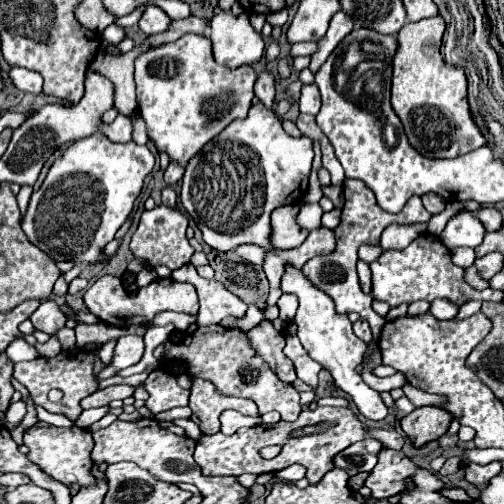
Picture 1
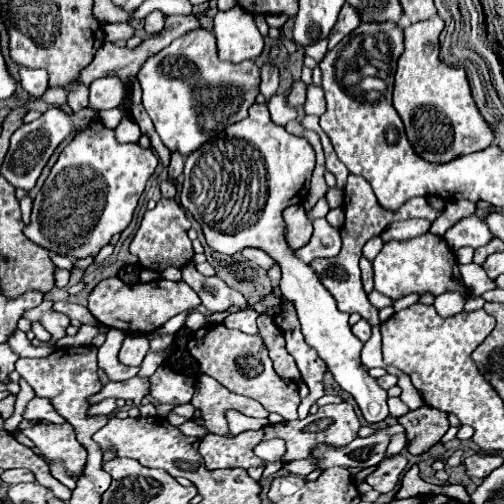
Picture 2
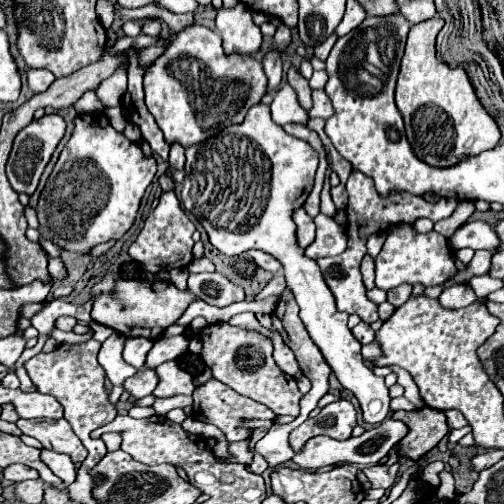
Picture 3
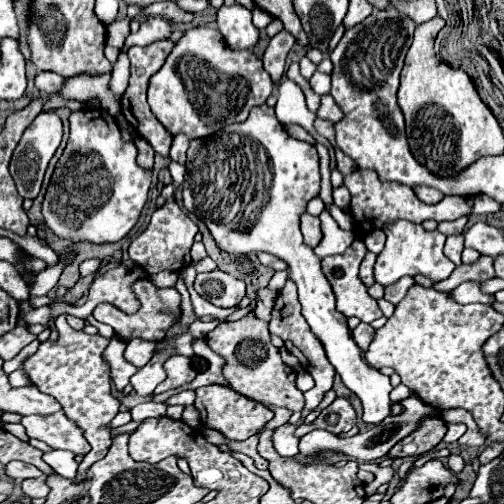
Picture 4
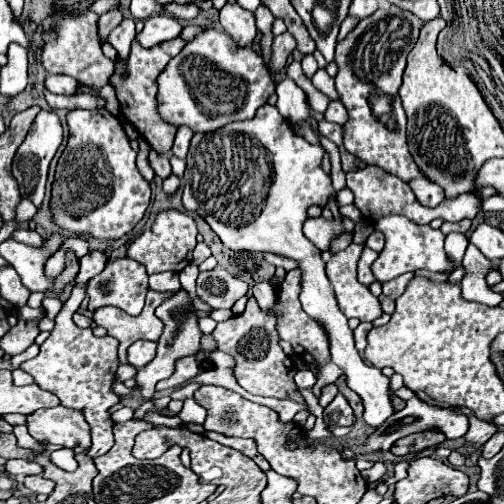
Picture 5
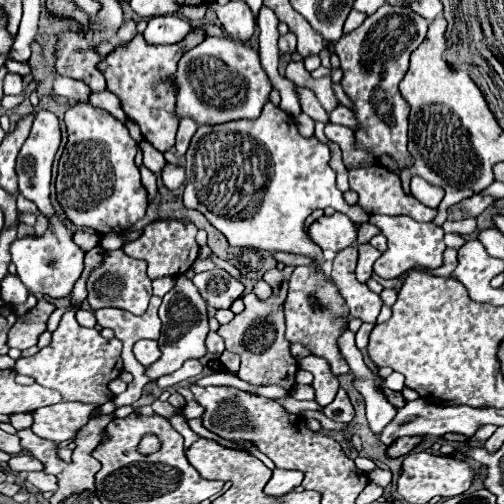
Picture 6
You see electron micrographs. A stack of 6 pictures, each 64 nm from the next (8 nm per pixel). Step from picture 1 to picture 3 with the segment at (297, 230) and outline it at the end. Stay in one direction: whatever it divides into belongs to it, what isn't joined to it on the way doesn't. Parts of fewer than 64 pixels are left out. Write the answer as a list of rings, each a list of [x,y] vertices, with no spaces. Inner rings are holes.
[[[298,208],[294,212],[294,220],[296,220],[296,226],[298,226],[298,238],[300,238],[300,246],[302,248],[308,248],[314,238],[316,238],[316,224],[314,220],[306,214],[304,208]]]

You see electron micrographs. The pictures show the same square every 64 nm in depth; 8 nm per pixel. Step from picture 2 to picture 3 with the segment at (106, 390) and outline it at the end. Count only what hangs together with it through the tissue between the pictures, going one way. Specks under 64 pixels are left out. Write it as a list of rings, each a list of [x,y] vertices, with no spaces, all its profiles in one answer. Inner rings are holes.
[[[142,368],[132,378],[126,380],[124,390],[128,390],[136,400],[140,400],[140,398],[152,394],[154,388],[156,388],[156,384],[158,384],[156,370],[154,368]]]

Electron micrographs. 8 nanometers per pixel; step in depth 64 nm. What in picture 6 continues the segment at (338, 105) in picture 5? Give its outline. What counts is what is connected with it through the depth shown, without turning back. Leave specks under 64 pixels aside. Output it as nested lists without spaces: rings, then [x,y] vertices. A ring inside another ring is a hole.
[[[338,106],[334,112],[330,112],[330,122],[340,124],[340,126],[348,126],[352,130],[356,130],[356,126],[358,126],[358,120],[356,120],[354,112],[346,106]]]

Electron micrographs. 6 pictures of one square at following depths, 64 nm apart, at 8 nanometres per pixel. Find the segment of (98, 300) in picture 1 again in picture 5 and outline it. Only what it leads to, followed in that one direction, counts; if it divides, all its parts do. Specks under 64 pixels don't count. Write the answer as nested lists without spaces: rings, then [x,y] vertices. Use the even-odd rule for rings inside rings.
[[[150,290],[146,296],[146,306],[142,310],[140,316],[128,316],[124,310],[114,308],[114,306],[104,306],[98,308],[92,318],[98,326],[104,326],[108,330],[110,336],[114,336],[120,342],[120,362],[122,364],[130,364],[128,362],[128,346],[136,340],[158,340],[162,334],[162,320],[154,314],[154,310],[164,302],[164,298],[168,298],[170,294],[160,294]]]

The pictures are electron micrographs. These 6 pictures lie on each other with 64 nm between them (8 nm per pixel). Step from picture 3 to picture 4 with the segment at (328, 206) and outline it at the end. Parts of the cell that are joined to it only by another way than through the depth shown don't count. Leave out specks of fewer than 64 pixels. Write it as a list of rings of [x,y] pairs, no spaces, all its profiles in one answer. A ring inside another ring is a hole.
[[[282,80],[280,86],[278,86],[278,102],[276,102],[274,108],[276,108],[276,116],[282,124],[290,124],[290,122],[300,124],[319,143],[327,147],[330,155],[330,170],[333,170],[336,166],[334,148],[326,138],[316,134],[316,130],[314,130],[316,114],[308,110],[306,100],[304,100],[304,92],[300,90],[300,86],[294,84],[292,80]],[[330,206],[330,208],[326,208],[330,214],[332,214],[332,218],[338,222],[338,226],[342,228],[342,230],[354,230],[354,220],[348,216],[348,214],[344,214],[338,206]]]

